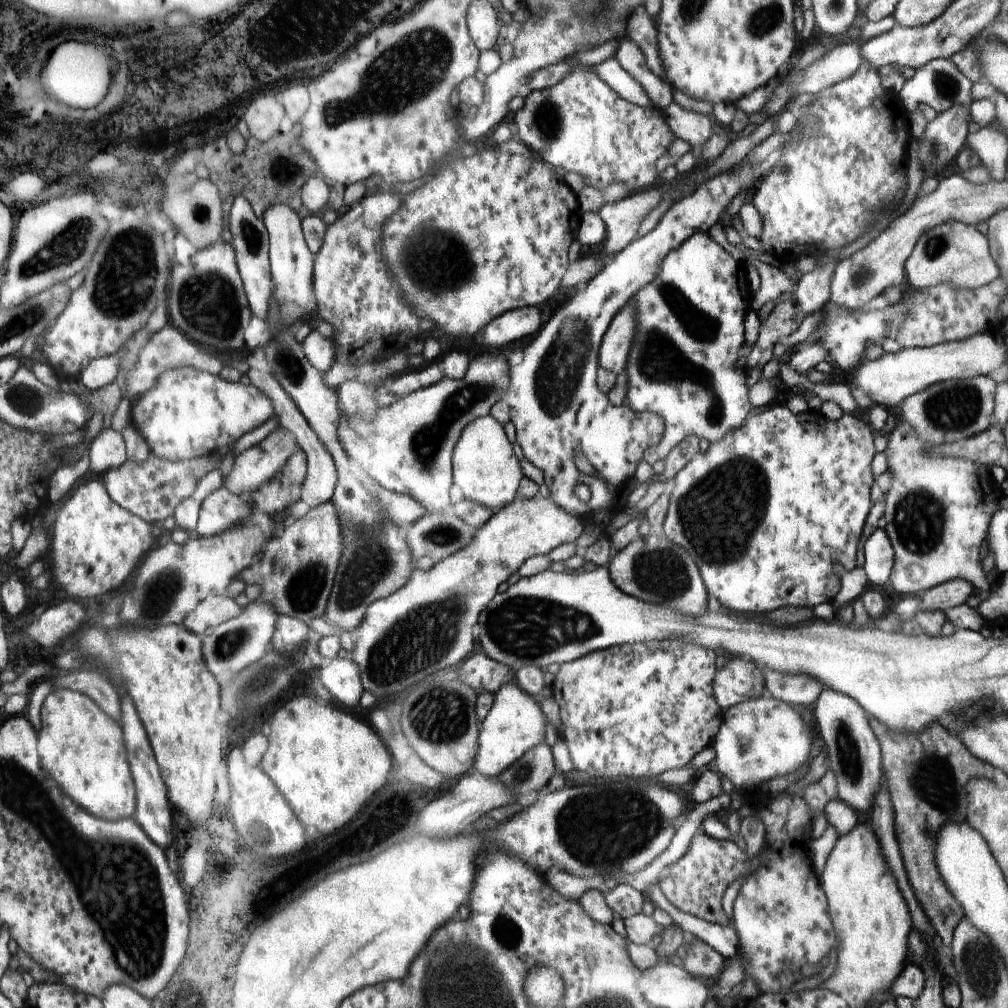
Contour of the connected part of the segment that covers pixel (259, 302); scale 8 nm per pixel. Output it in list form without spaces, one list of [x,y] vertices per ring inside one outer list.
[[[240,196],[236,202],[233,202],[230,228],[234,234],[233,245],[236,248],[239,259],[240,276],[243,276],[247,300],[250,302],[252,312],[258,318],[267,318],[268,312],[271,310],[274,288],[270,275],[270,261],[268,260],[268,231],[264,227],[263,220],[254,215],[250,203],[248,203],[248,200],[244,196]]]

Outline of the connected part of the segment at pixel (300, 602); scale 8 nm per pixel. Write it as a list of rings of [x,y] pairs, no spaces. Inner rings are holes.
[[[328,501],[311,508],[275,536],[267,547],[268,552],[260,556],[260,564],[252,564],[252,568],[244,572],[246,585],[261,588],[257,601],[271,604],[277,613],[294,616],[304,624],[322,617],[345,551],[343,516],[339,505]]]

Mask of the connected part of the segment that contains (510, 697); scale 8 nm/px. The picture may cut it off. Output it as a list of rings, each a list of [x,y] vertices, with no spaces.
[[[516,682],[507,684],[495,692],[494,702],[482,724],[479,736],[479,758],[476,759],[473,770],[478,770],[480,774],[490,778],[497,778],[544,738],[542,710],[532,695],[524,692]]]

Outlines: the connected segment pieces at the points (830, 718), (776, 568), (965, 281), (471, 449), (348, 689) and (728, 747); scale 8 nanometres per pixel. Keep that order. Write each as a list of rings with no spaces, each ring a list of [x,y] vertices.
[[[830,688],[820,693],[812,709],[818,735],[822,736],[828,750],[828,762],[836,778],[838,799],[846,802],[854,812],[868,812],[876,790],[880,790],[878,786],[883,776],[881,746],[872,732],[869,714],[856,700]]]
[[[773,403],[766,407],[766,410],[748,416],[742,428],[728,432],[724,440],[714,442],[705,453],[698,453],[676,473],[672,479],[673,486],[669,489],[671,495],[662,534],[667,536],[668,540],[680,544],[682,548],[687,548],[687,551],[695,557],[708,592],[720,602],[723,609],[738,612],[772,612],[780,606],[804,606],[812,610],[816,604],[832,603],[841,587],[840,578],[834,572],[833,564],[840,564],[846,571],[856,568],[854,562],[858,552],[858,541],[867,522],[868,508],[872,506],[870,486],[875,482],[872,476],[874,452],[876,448],[874,448],[872,430],[856,414],[843,414],[840,419],[832,421],[826,418],[822,411],[807,410],[802,414],[794,414],[786,405]]]
[[[951,220],[937,224],[921,234],[904,264],[908,282],[916,292],[936,288],[938,284],[952,284],[954,288],[977,289],[1000,276],[998,264],[992,256],[988,237],[975,226]]]
[[[490,414],[474,419],[468,424],[466,430],[459,435],[459,444],[455,447],[455,483],[460,486],[462,494],[468,500],[474,500],[482,506],[486,506],[488,510],[496,513],[502,507],[514,502],[519,494],[519,486],[526,477],[523,472],[522,462],[518,462],[518,458],[512,452],[512,444],[508,442],[504,430],[500,423]]]
[[[346,657],[333,658],[328,666],[316,670],[315,677],[339,706],[358,706],[364,690],[360,670],[354,661]]]
[[[764,692],[760,698],[744,701],[725,711],[723,726],[716,735],[715,757],[710,768],[718,774],[726,776],[734,784],[734,792],[750,791],[750,786],[758,782],[766,782],[774,776],[786,776],[792,770],[802,770],[802,766],[810,764],[810,728],[804,722],[799,707],[778,700]]]

